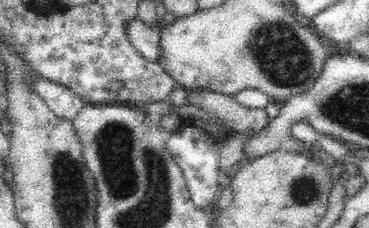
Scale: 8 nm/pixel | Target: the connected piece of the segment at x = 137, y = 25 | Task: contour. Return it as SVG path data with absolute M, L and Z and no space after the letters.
M132 17L127 22L125 35L143 58L154 62L160 58L159 46L157 46L159 41L158 25L150 27L138 17Z

